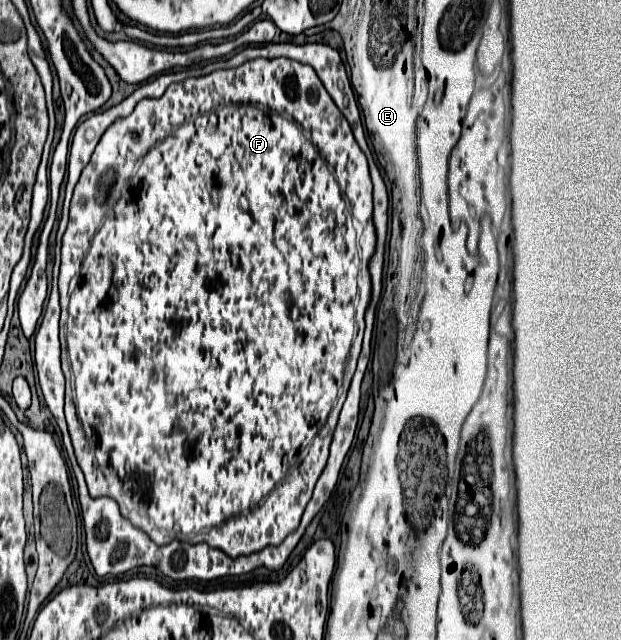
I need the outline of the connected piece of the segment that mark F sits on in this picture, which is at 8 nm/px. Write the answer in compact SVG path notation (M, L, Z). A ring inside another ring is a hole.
M285 57L253 59L245 61L237 69L219 69L209 75L189 77L181 83L173 83L163 97L139 101L129 117L119 119L119 123L113 123L103 133L89 165L83 169L74 188L69 222L62 238L58 287L61 367L66 381L64 413L67 422L67 411L77 409L77 417L81 419L81 427L87 435L85 447L77 449L79 455L75 456L85 473L89 493L93 497L107 495L117 499L123 507L123 515L129 517L139 529L147 531L157 545L167 545L173 539L189 543L205 541L207 545L221 549L231 557L239 557L261 551L267 545L277 545L297 529L303 509L311 499L315 481L327 463L331 435L362 349L365 309L371 299L367 261L375 252L376 245L375 227L371 219L371 191L373 185L369 179L369 167L365 167L365 155L357 147L357 141L349 131L349 123L345 123L341 111L333 99L329 99L329 93L325 91L317 73L309 65L289 61ZM109 169L117 173L117 181L111 186L113 191L109 191L109 187L99 187L101 175ZM307 445L309 455L297 461L299 451Z

